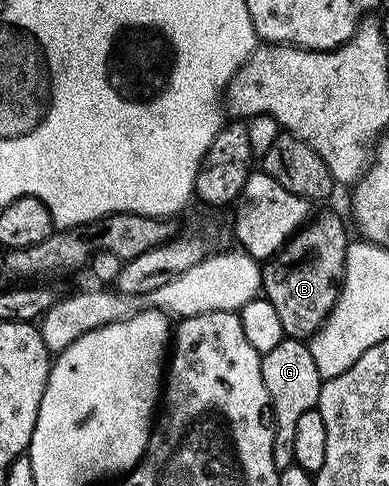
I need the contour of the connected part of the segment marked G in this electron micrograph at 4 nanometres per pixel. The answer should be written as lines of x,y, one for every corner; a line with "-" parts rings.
285,339
273,347
273,351
262,354
261,379
265,379
265,391
269,408
273,414
273,463
281,470
295,464
293,459
293,430
297,428
297,419
305,415
305,411
316,408
321,395
324,378
317,371
317,363
313,363
311,347
307,341

